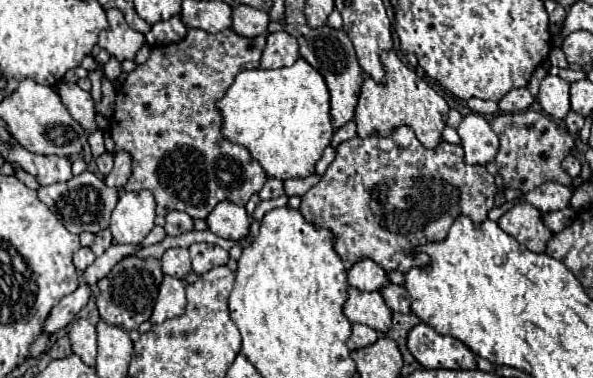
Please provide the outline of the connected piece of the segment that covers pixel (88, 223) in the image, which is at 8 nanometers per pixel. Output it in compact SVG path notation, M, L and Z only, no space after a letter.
M83 172L79 176L73 176L69 182L57 182L49 186L41 186L39 190L39 200L63 222L63 226L73 232L99 232L109 226L111 212L115 208L115 202L119 200L119 192L111 190L109 186L103 184L101 178L97 178L93 172Z

